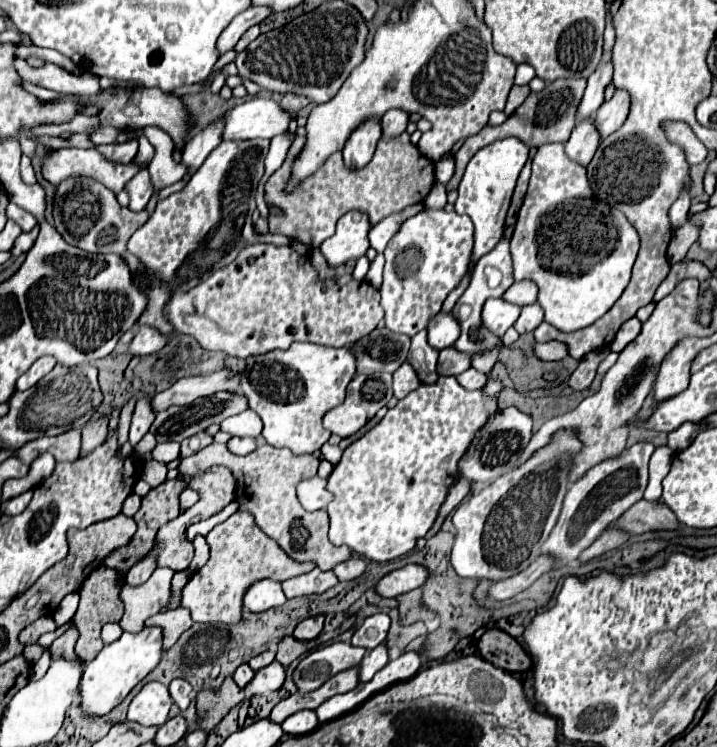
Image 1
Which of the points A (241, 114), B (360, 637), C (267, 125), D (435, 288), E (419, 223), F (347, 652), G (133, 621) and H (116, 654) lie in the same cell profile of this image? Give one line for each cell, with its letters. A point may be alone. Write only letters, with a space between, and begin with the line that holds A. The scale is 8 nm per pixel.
A C
B
D E
F
G
H

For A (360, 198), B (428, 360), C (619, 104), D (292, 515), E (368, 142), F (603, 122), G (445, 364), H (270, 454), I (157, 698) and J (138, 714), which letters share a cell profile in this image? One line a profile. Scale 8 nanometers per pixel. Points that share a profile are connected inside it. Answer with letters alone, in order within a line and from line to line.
A
B
C F
D H
E
G
I J

